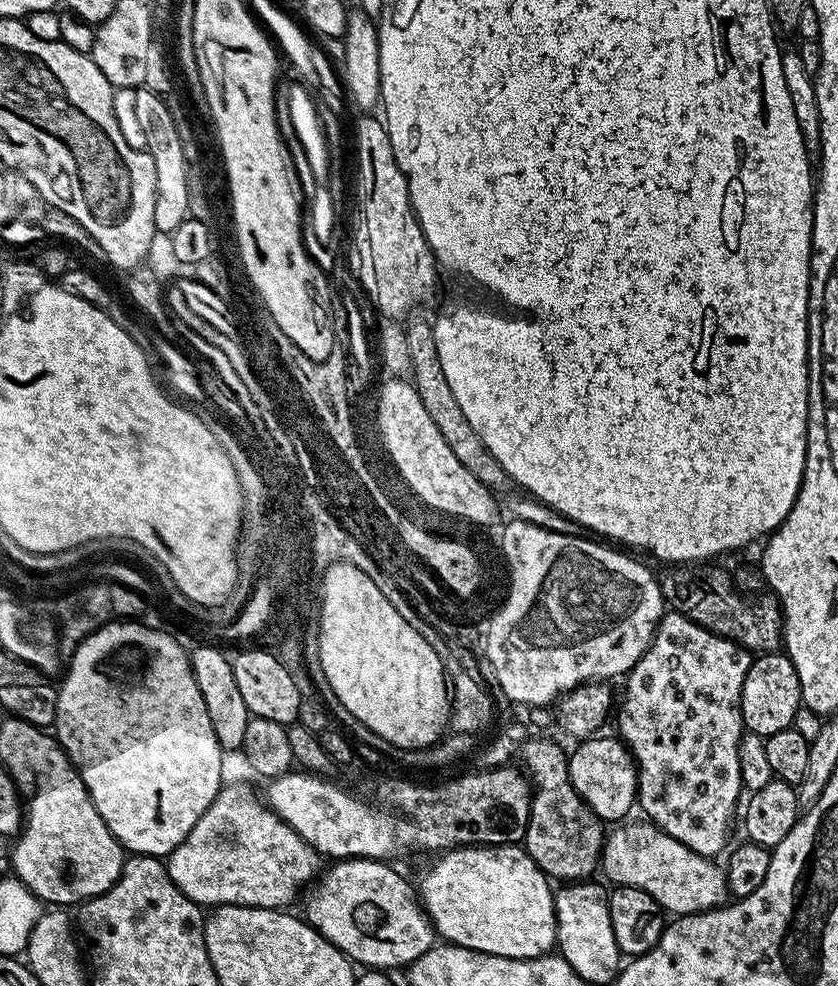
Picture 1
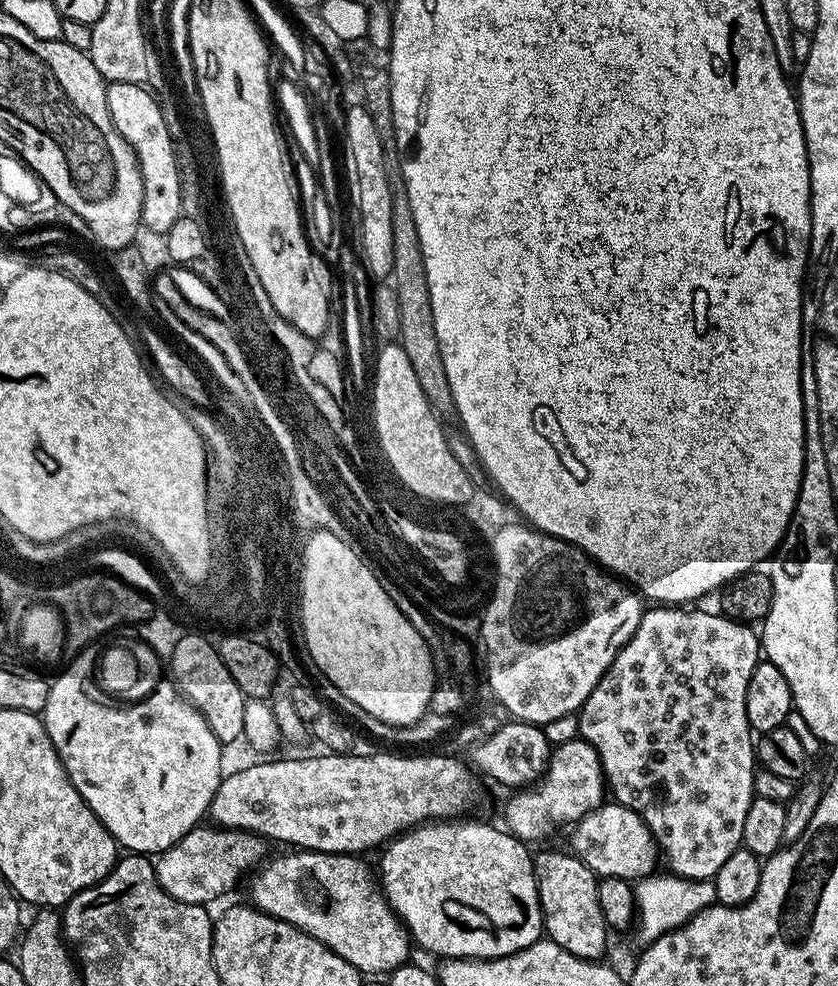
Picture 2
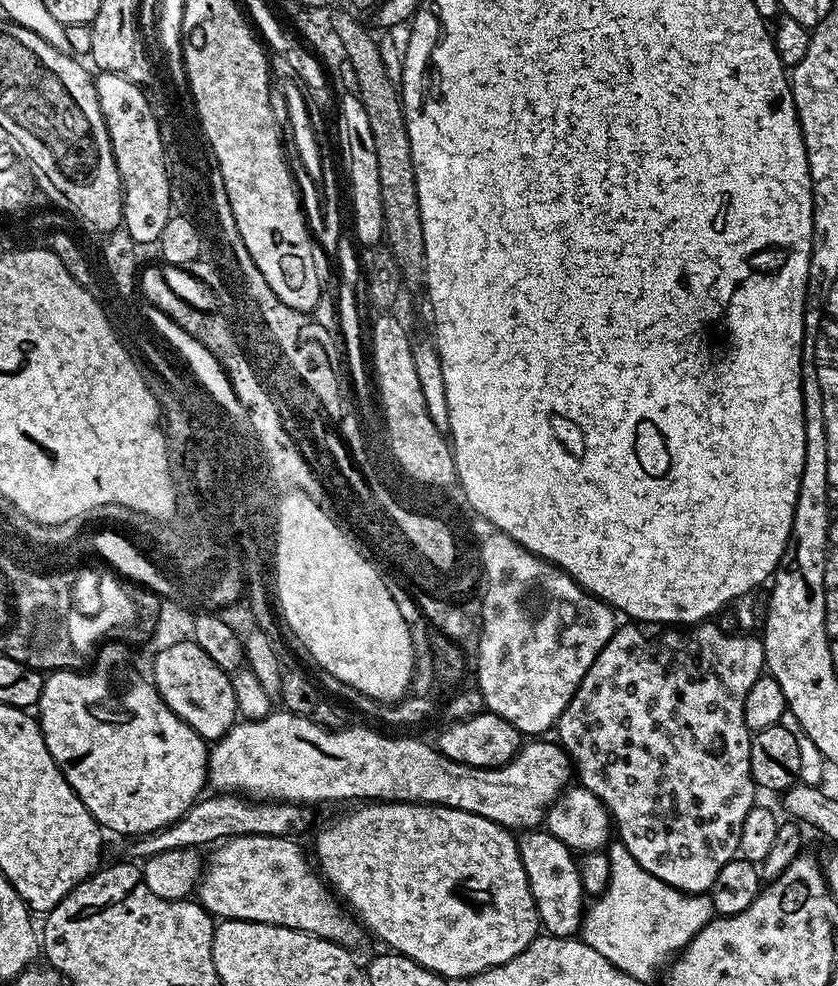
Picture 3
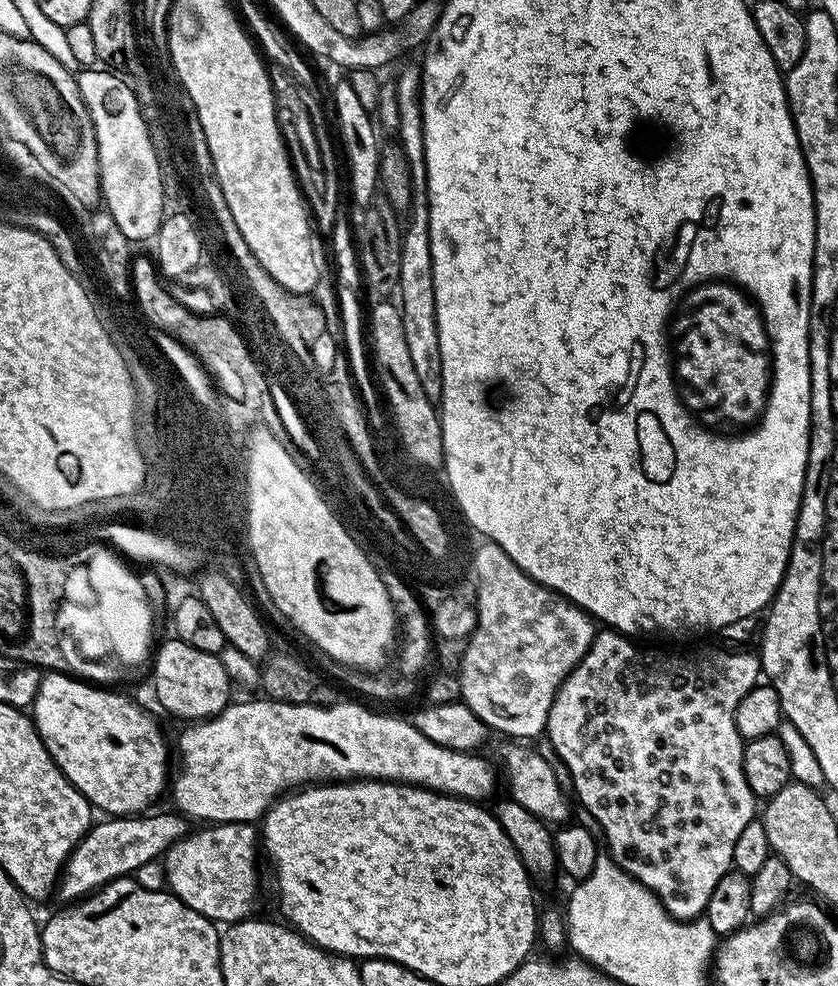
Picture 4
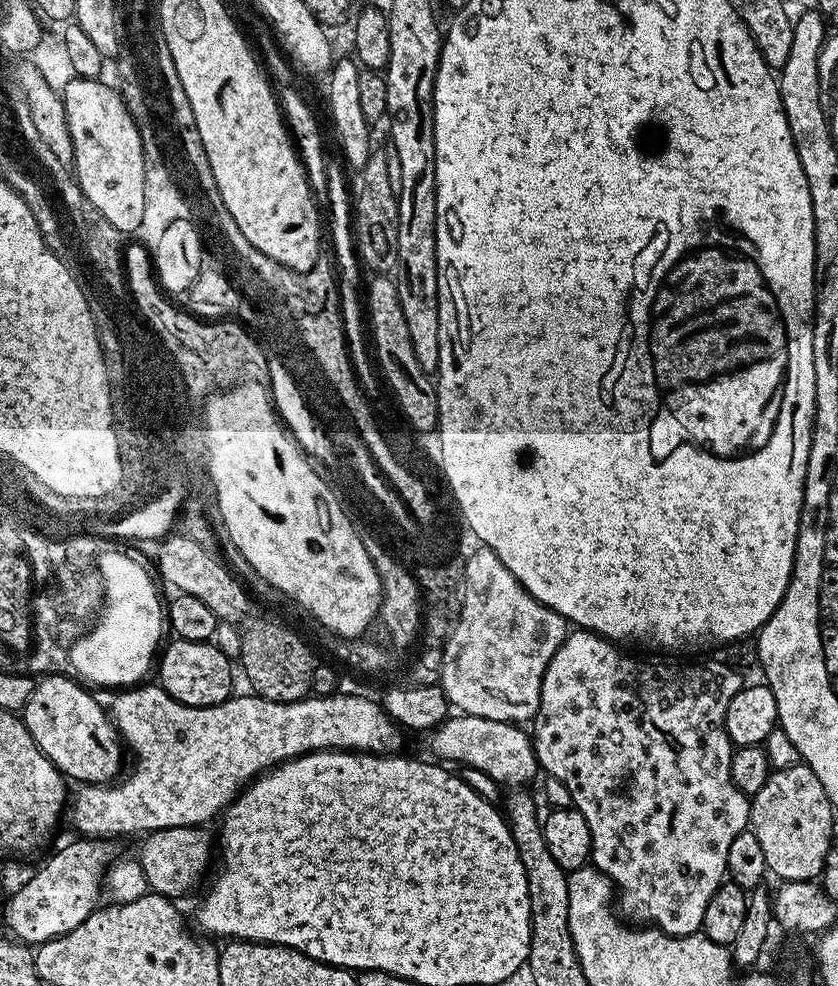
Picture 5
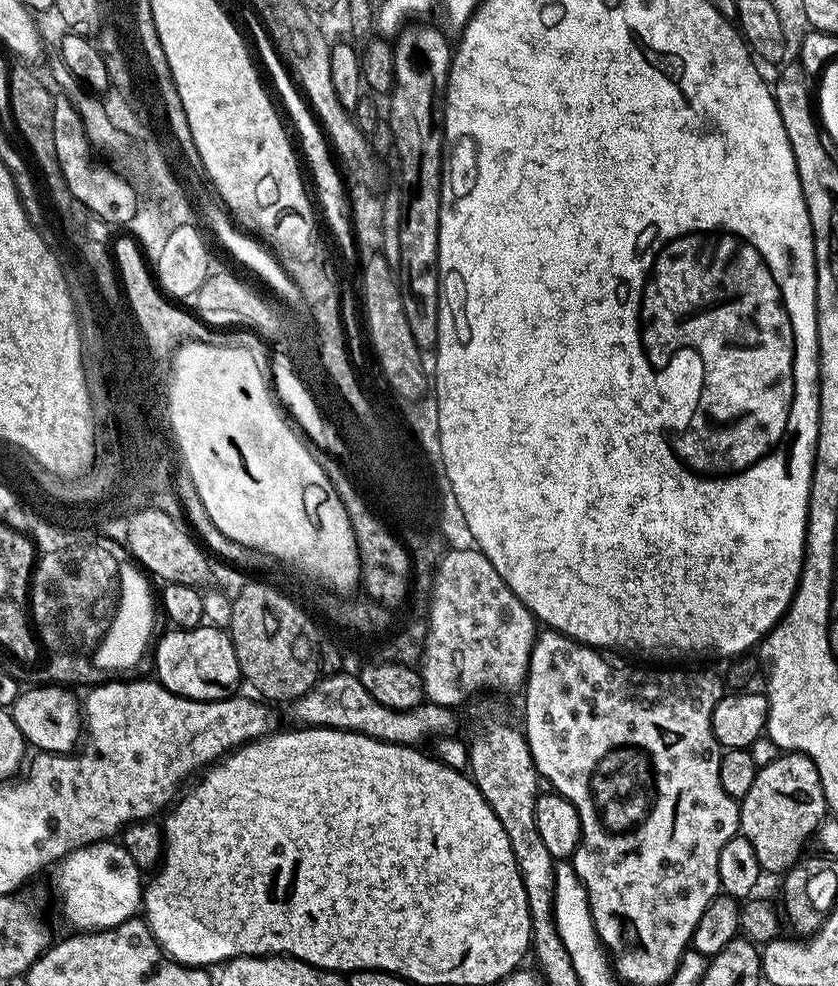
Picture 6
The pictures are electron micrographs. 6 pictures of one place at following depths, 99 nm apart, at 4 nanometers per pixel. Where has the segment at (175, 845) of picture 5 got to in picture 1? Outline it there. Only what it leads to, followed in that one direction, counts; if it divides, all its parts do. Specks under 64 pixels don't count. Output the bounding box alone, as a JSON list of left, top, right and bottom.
[302,858,438,970]

